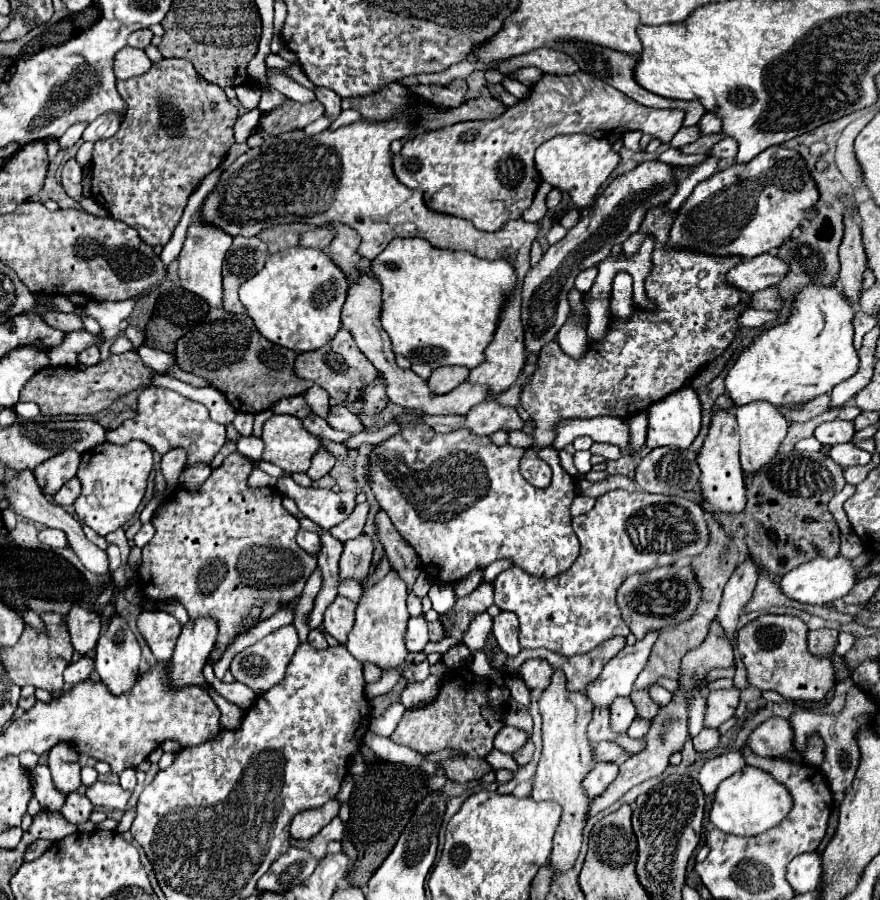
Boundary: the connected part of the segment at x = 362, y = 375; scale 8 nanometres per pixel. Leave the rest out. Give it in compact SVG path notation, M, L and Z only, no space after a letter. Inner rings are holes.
M340 328L338 334L326 346L300 354L296 358L296 374L304 380L312 380L322 386L330 394L330 398L338 400L340 404L352 404L360 400L364 386L368 386L380 376L380 372L360 352L356 342L352 340L352 334L346 328Z

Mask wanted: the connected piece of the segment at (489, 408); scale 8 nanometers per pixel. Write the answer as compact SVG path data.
M484 402L484 404L478 404L476 408L472 408L472 412L468 412L464 426L472 428L472 432L484 436L484 434L492 434L501 428L520 430L524 426L524 422L516 408L500 406L496 402Z

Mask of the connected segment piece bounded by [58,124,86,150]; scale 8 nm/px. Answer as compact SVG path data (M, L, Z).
M74 124L60 140L58 140L58 144L60 144L60 150L68 150L68 148L72 148L78 140L80 140L80 136L82 136L82 132L84 132L84 128L86 128L86 124Z

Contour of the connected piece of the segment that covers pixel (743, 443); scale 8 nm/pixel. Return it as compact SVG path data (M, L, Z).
M754 400L744 406L738 406L736 420L738 420L738 430L740 430L740 462L748 474L754 474L758 468L768 464L772 456L776 456L778 446L782 444L786 436L788 420L782 416L782 412L774 404L766 400Z

